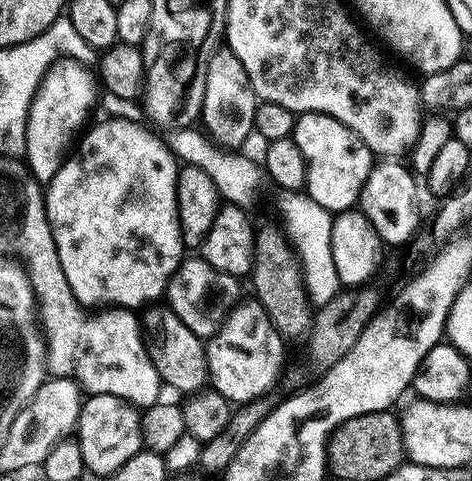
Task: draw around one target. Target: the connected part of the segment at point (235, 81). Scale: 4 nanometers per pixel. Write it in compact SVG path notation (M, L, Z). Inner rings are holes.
M225 47L219 48L211 53L210 62L208 63L208 71L206 72L205 82L200 90L202 94L202 111L200 114L201 124L206 124L206 129L219 141L221 148L226 151L241 150L242 140L246 136L251 136L254 127L254 107L256 98L254 90L250 88L250 83L246 79L244 67L236 55Z

